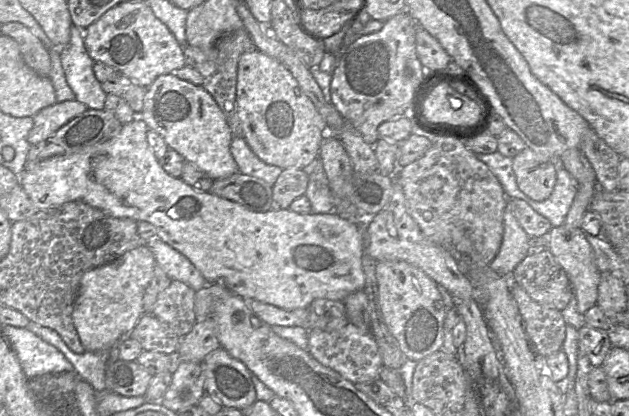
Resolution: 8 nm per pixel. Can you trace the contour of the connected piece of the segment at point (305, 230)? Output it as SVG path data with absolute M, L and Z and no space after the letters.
M137 116L133 122L123 125L118 135L101 144L37 164L29 165L27 160L26 168L19 176L19 184L39 210L82 201L116 218L153 224L157 238L186 256L207 283L221 284L243 299L293 310L307 308L318 298L343 301L349 294L364 289L365 219L363 224L359 224L357 221L361 220L334 212L299 214L289 209L253 212L210 192L197 191L162 168L148 144L148 131L148 125Z

